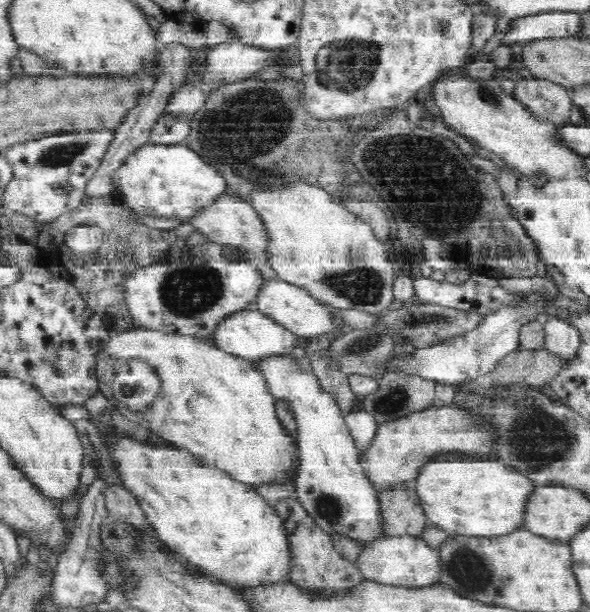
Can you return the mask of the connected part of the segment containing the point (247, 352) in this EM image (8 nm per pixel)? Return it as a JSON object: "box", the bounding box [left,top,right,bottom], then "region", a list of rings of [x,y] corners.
{"box":[212,309,302,362],"region":[[[244,309],[220,324],[220,328],[218,328],[212,342],[234,356],[241,356],[242,358],[253,359],[258,362],[268,357],[290,356],[290,351],[299,346],[302,343],[302,339],[272,318],[264,315],[258,309]]]}

